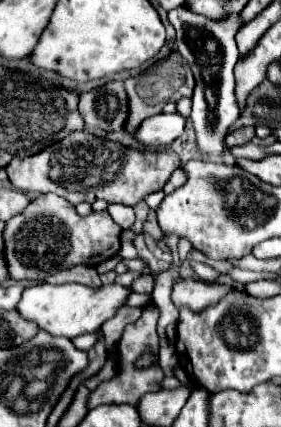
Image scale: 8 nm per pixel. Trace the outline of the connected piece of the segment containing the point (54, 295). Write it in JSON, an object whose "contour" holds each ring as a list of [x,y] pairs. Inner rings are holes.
{"contour":[[[37,284],[23,292],[23,298],[17,306],[23,318],[37,322],[39,328],[47,330],[53,336],[75,338],[87,332],[97,332],[109,318],[117,314],[121,306],[127,304],[127,298],[133,290],[121,284],[105,284],[91,288],[85,284]]]}

